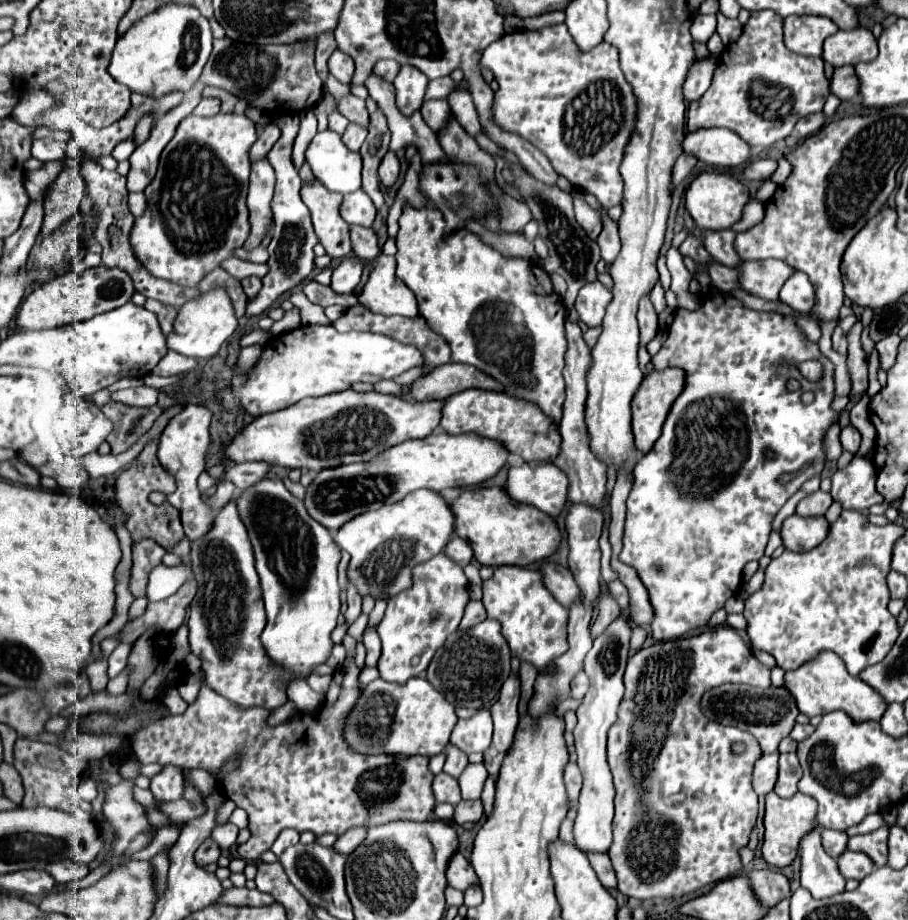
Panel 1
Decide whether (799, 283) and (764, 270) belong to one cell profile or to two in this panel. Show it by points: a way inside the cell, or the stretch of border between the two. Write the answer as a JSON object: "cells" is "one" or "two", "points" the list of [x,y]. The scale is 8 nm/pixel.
{"cells":"two","points":[[779,300],[779,294],[782,290],[782,287],[784,286],[784,283],[788,281],[788,279],[795,273],[795,270]]}

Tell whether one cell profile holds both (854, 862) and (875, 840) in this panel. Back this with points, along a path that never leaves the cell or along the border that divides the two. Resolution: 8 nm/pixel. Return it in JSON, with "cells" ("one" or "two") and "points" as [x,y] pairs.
{"cells":"two","points":[[847,850],[863,851],[877,866]]}

